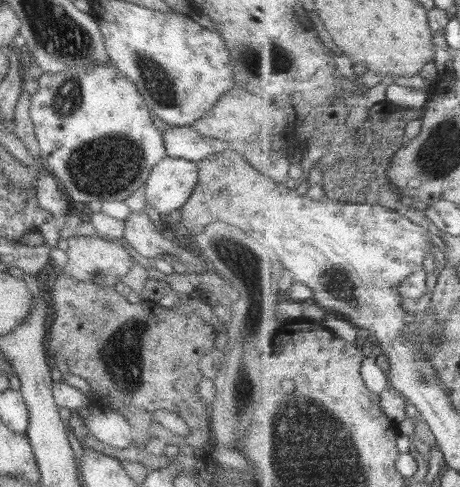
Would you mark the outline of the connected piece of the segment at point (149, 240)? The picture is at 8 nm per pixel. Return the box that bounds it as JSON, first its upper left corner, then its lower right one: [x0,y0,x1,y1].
[125,212,181,261]

